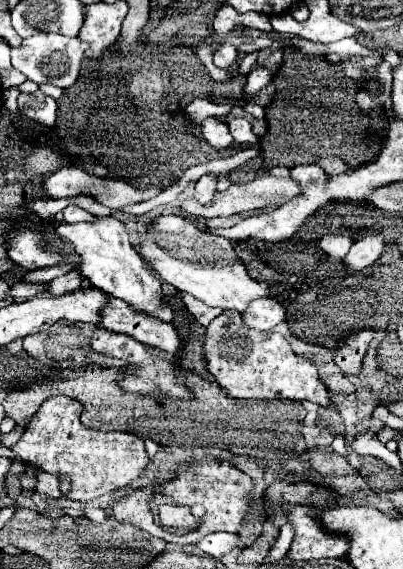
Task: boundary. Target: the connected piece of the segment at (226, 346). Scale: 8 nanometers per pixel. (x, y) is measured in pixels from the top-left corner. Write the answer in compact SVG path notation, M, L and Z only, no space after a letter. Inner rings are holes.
M225 310L207 326L205 360L207 370L229 398L309 400L321 406L329 406L331 402L327 388L319 378L319 364L295 354L279 332L261 332L243 326L243 316L237 310Z

